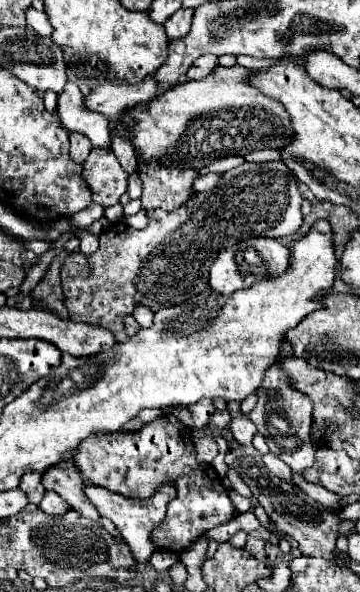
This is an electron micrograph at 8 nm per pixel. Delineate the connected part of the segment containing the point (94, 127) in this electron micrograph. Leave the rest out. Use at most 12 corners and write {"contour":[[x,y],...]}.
{"contour":[[75,83],[59,95],[63,129],[111,145],[107,117],[85,107]]}

